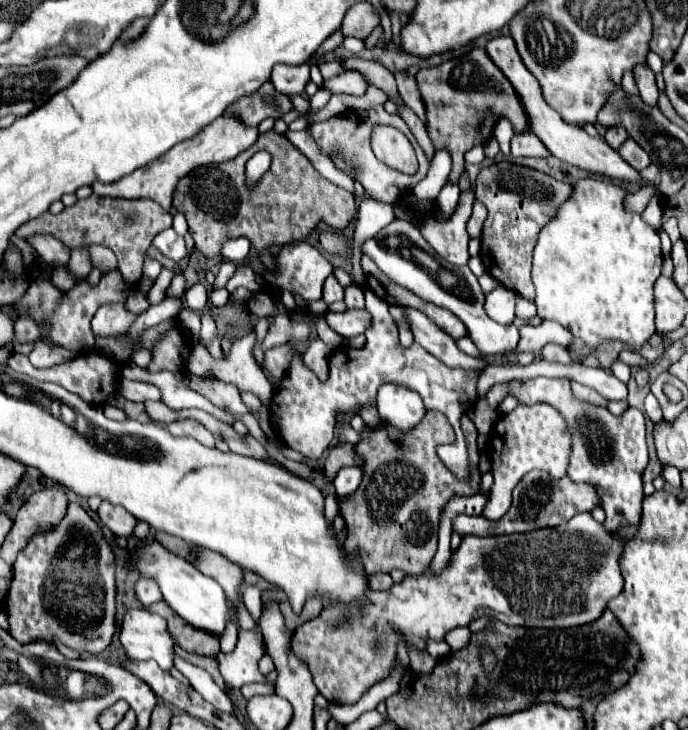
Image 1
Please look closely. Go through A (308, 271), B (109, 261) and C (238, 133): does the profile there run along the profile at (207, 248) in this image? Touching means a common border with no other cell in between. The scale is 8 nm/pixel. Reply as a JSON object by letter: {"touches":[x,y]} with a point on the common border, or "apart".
{"A":{"touches":[276,266]},"B":"apart","C":{"touches":[209,164]}}

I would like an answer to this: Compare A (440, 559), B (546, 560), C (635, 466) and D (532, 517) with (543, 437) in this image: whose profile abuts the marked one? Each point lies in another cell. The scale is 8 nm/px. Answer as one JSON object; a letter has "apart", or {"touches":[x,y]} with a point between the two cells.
{"A":{"touches":[484,504]},"B":"apart","C":{"touches":[566,424]},"D":{"touches":[516,485]}}

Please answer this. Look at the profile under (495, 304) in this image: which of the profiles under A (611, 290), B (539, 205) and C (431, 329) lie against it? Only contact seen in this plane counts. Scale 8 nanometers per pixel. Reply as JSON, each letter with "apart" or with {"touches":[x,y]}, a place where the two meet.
{"A":"apart","B":{"touches":[508,288]},"C":"apart"}

